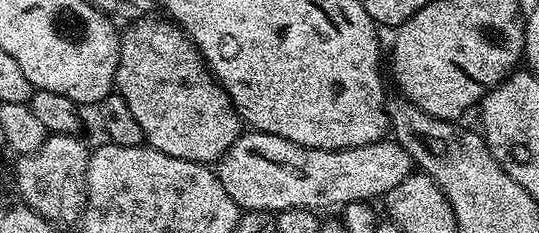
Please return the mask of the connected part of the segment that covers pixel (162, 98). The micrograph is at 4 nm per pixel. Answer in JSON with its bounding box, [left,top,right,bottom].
[115,18,243,165]

